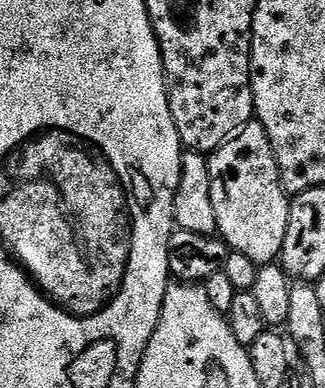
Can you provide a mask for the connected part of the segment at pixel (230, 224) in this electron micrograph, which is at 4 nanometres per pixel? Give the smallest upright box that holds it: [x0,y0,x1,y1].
[208,121,290,265]

